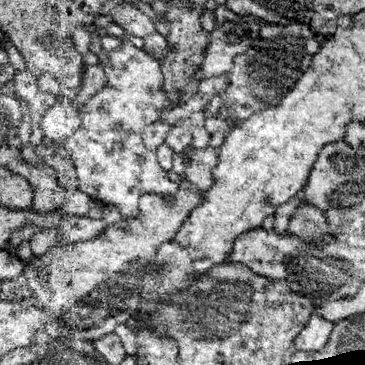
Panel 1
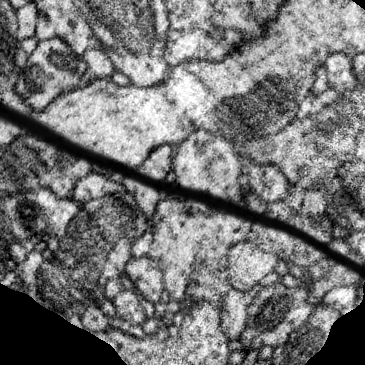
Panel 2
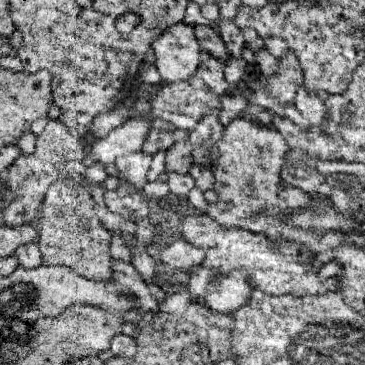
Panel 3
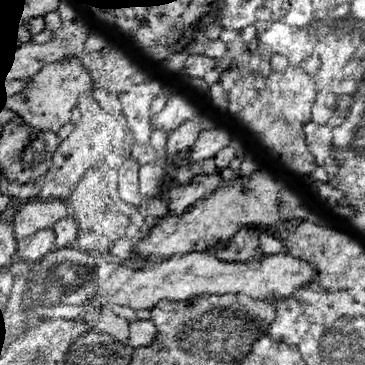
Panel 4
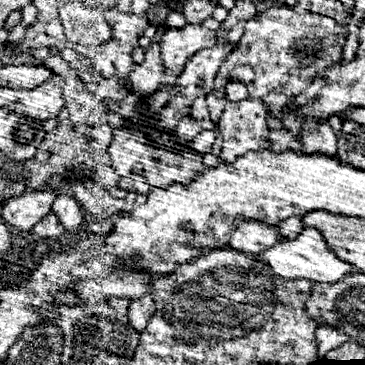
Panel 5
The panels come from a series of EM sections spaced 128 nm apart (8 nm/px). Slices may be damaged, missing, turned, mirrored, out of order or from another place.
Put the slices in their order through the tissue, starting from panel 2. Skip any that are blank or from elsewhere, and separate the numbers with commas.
2, 1, 5, 4, 3

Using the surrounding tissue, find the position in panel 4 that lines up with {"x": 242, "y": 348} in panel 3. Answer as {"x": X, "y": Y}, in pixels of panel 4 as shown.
{"x": 265, "y": 342}

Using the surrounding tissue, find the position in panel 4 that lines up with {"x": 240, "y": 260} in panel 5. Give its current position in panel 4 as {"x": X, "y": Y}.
{"x": 243, "y": 281}

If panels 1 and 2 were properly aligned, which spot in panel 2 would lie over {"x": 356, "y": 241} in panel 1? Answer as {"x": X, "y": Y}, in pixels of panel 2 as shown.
{"x": 75, "y": 7}

